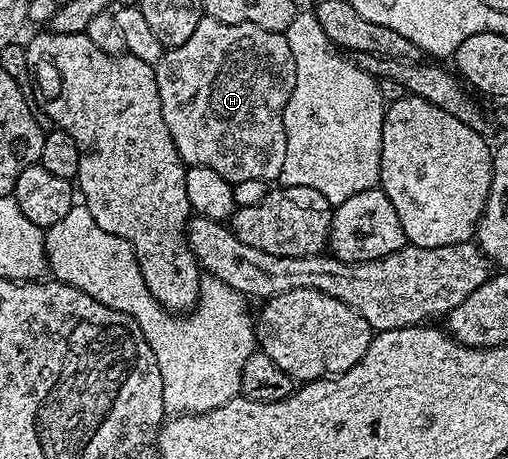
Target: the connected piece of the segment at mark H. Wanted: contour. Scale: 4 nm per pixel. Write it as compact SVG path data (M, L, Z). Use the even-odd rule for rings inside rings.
M207 16L201 17L198 28L194 28L190 40L181 46L173 46L159 62L155 63L156 83L158 84L158 100L162 104L162 120L166 120L166 128L170 132L170 140L174 140L174 148L178 148L178 156L185 167L201 166L218 172L222 180L230 183L242 180L262 180L272 184L279 179L282 164L286 164L286 128L284 127L284 109L290 100L290 92L294 92L296 69L294 68L294 52L290 52L287 33L279 30L258 28L254 24L222 24Z

